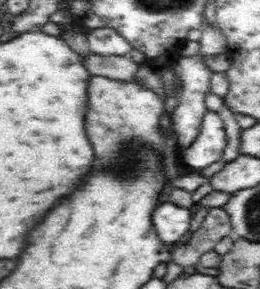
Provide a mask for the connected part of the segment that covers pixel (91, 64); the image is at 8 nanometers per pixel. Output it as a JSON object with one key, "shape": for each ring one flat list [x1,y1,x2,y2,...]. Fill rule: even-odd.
{"shape":[[89,52,88,56,82,56,83,65,91,76,104,76,120,81,131,81,136,77,140,65,135,63,129,55,98,55]]}

